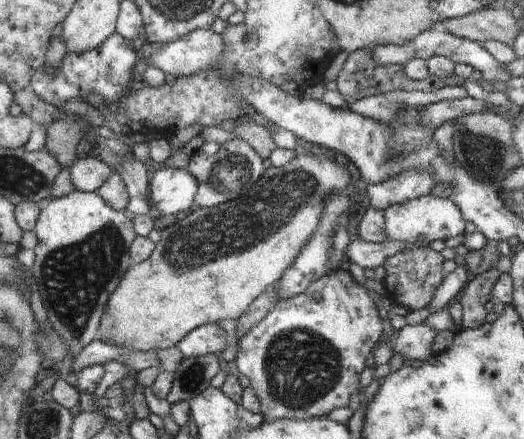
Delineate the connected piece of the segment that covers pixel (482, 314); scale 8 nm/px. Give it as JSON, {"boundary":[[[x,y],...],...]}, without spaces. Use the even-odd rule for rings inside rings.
{"boundary":[[[493,267],[485,273],[474,276],[459,297],[462,305],[463,325],[466,328],[477,329],[485,323],[487,311],[485,303],[490,300],[492,289],[502,273]]]}

